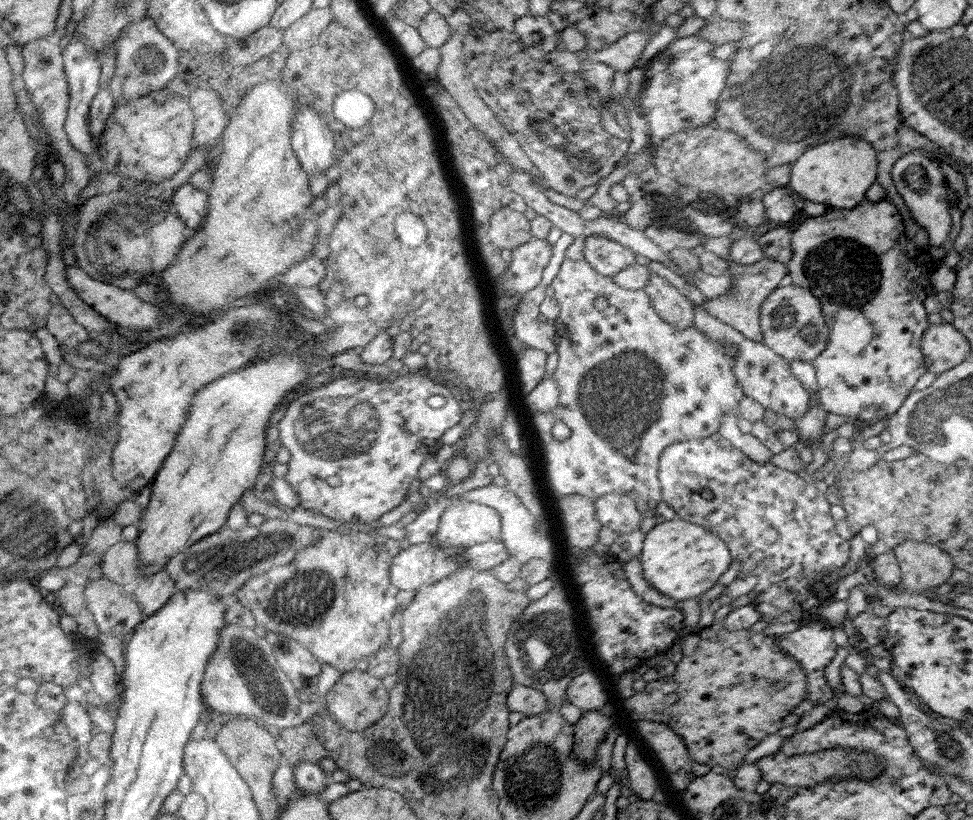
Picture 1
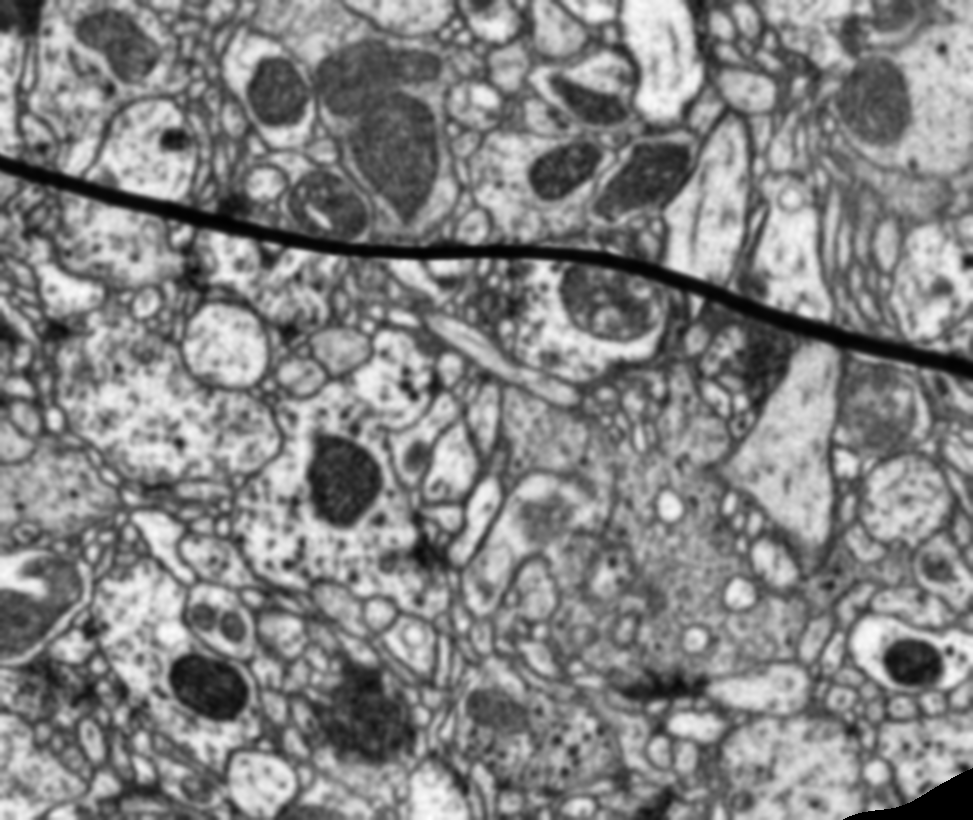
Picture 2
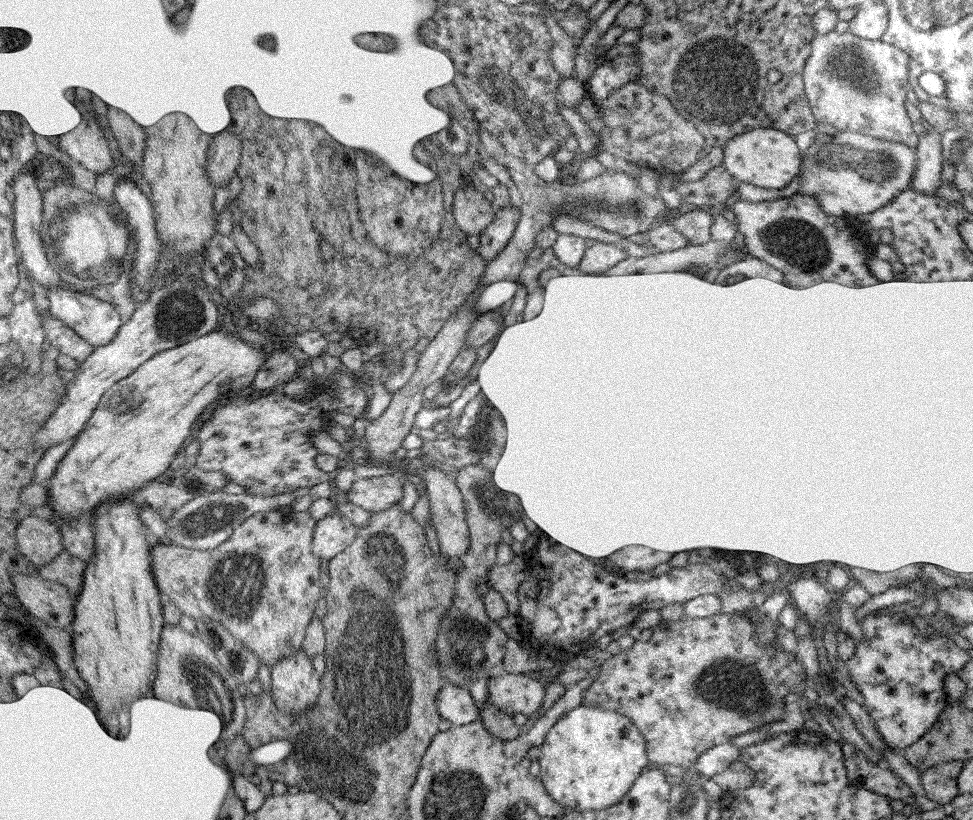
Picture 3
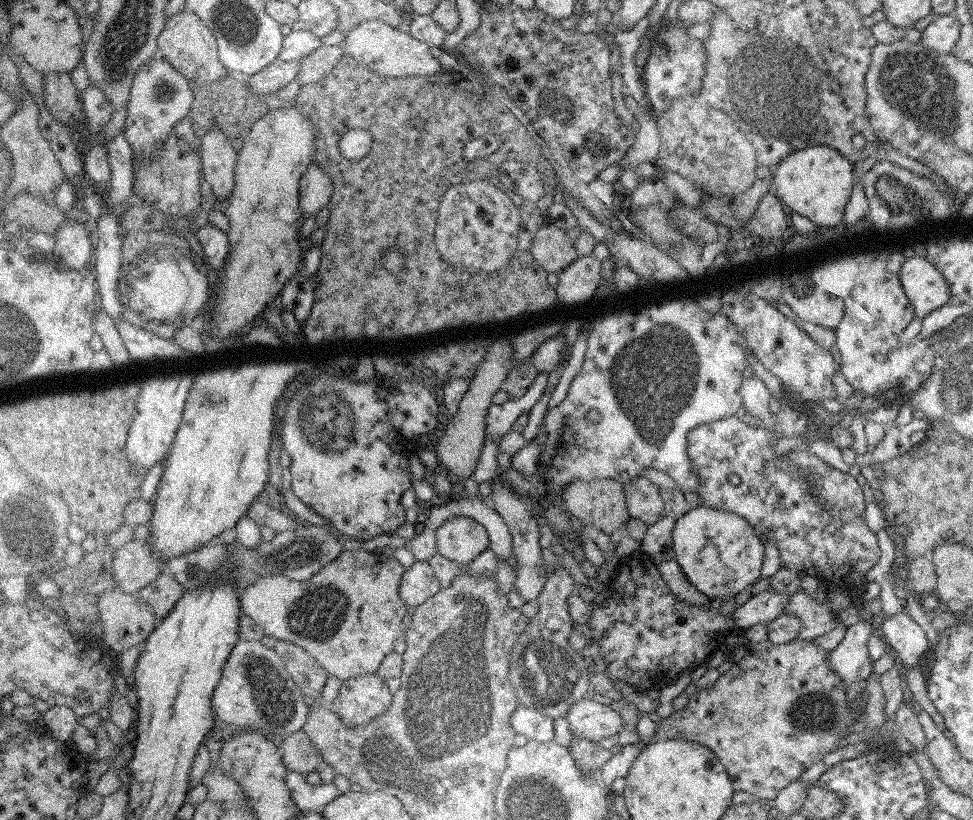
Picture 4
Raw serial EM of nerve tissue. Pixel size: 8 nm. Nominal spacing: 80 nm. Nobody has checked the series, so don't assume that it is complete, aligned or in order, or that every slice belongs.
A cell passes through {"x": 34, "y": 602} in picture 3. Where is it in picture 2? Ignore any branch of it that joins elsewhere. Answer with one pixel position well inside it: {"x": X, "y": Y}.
{"x": 751, "y": 94}

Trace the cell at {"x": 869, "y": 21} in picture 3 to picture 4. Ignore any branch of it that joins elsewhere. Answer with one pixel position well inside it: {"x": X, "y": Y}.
{"x": 944, "y": 34}

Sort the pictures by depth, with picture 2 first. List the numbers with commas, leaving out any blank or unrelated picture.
2, 1, 4, 3

